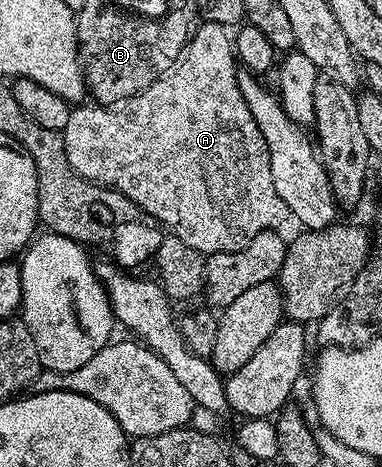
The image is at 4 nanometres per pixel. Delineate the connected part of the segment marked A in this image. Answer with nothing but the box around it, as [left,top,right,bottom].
[61,23,289,254]

